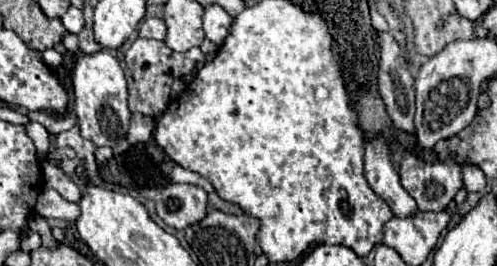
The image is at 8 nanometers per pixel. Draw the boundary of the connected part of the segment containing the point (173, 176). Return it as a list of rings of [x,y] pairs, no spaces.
[[[175,166],[175,168],[171,170],[171,174],[169,174],[169,180],[195,184],[195,186],[201,186],[203,190],[207,190],[207,192],[213,190],[213,186],[211,186],[211,182],[209,182],[207,178],[203,178],[201,174],[195,174],[193,170],[187,170],[187,168],[183,168],[183,166]]]

